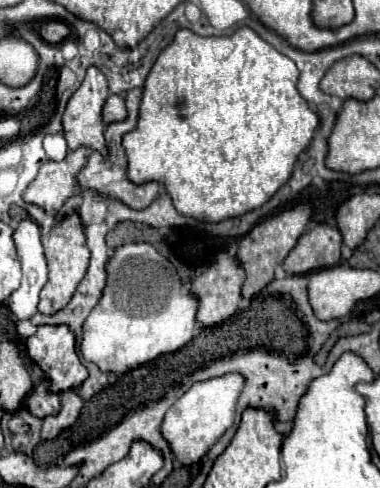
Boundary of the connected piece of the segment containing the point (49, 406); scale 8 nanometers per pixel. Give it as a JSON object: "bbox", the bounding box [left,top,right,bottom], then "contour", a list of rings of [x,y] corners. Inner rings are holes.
{"bbox":[27,378,61,418],"contour":[[[43,378],[33,388],[33,392],[27,398],[27,408],[37,418],[45,418],[45,416],[51,416],[51,414],[57,414],[59,412],[59,408],[61,408],[59,394],[53,394],[49,390],[49,380],[47,378]]]}

